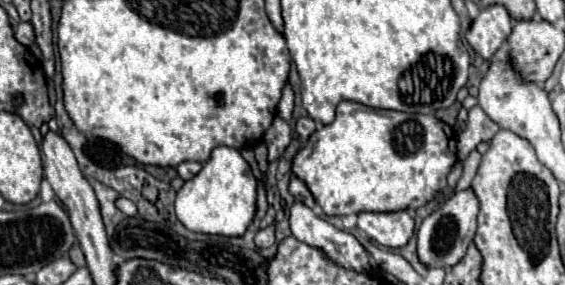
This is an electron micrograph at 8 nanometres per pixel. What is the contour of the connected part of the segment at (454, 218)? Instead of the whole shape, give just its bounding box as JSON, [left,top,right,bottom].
[418,189,480,269]

